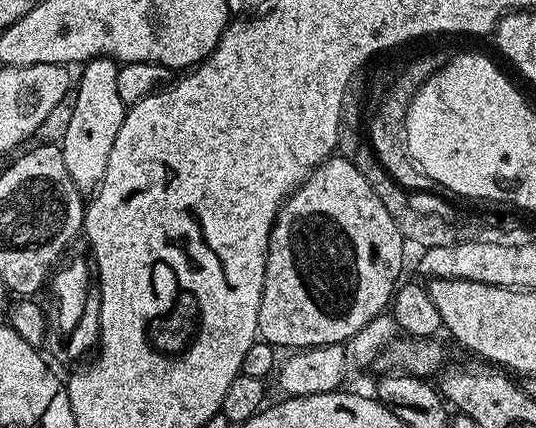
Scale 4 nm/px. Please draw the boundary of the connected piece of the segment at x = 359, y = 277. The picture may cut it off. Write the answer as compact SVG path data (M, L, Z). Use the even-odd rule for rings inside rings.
M338 154L332 155L330 160L319 165L311 173L310 178L297 191L292 192L279 207L279 213L269 234L265 282L263 283L261 310L259 311L259 336L268 344L275 345L279 350L283 350L283 348L287 348L286 350L321 348L325 344L345 343L349 338L356 336L375 316L384 315L401 280L399 275L403 272L403 248L405 248L405 241L397 230L393 218L389 218L389 210L385 210L385 206L381 206L381 198L377 198L377 194L373 194L373 186L369 186L369 182L365 182L361 170L357 170L354 159L344 159Z

